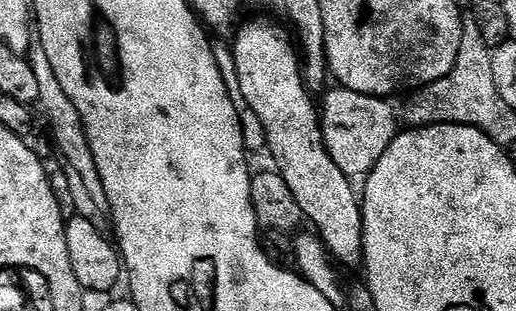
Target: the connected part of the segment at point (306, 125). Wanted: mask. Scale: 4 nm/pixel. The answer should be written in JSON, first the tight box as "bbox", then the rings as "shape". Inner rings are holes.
{"bbox":[232,23,365,267],"shape":[[[249,23],[237,35],[237,40],[232,40],[233,56],[235,57],[235,69],[239,69],[239,85],[243,89],[243,93],[247,96],[247,105],[251,105],[251,109],[255,109],[255,117],[259,117],[259,121],[263,121],[263,129],[267,133],[267,151],[273,154],[276,170],[280,171],[283,181],[287,181],[287,186],[290,187],[291,193],[295,193],[295,201],[299,201],[299,209],[302,216],[306,220],[313,222],[312,230],[320,236],[324,243],[324,248],[328,252],[328,257],[334,264],[342,263],[345,267],[353,267],[362,262],[365,246],[363,245],[363,221],[361,220],[361,209],[363,206],[362,200],[353,192],[350,176],[343,173],[343,169],[339,169],[339,165],[335,165],[335,161],[331,161],[331,153],[327,153],[325,142],[323,141],[323,133],[321,132],[321,121],[319,118],[318,108],[313,107],[314,96],[311,94],[308,87],[305,86],[305,77],[303,74],[302,64],[299,62],[298,52],[289,44],[289,39],[276,27],[273,23]]]}

